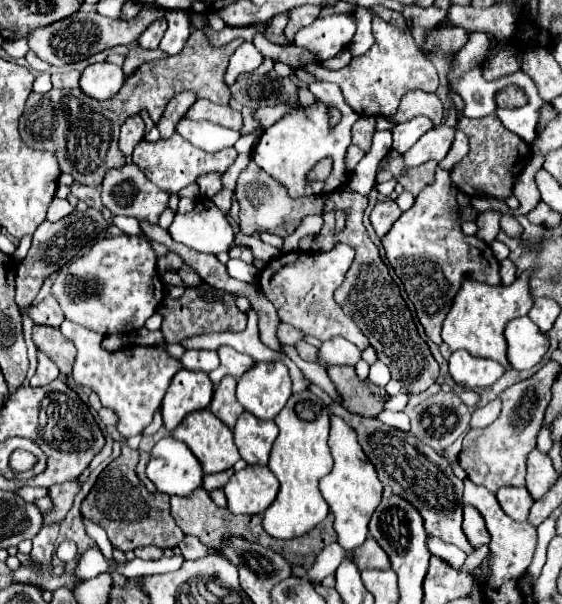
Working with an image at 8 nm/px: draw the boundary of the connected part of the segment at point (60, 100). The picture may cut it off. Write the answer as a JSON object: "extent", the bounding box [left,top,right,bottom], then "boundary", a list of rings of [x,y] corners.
{"extent":[20,30,242,186],"boundary":[[[194,30],[180,54],[168,56],[158,62],[150,62],[146,64],[146,68],[138,68],[134,76],[126,78],[122,92],[118,92],[114,98],[106,102],[88,98],[80,88],[52,88],[46,94],[32,92],[20,118],[20,136],[26,144],[30,144],[30,148],[46,148],[56,152],[60,170],[72,174],[74,180],[86,186],[100,186],[108,170],[126,164],[124,154],[118,148],[118,132],[128,116],[146,110],[157,124],[168,100],[184,90],[190,90],[196,94],[196,98],[206,98],[214,104],[228,104],[230,92],[224,82],[224,74],[230,56],[240,44],[242,38],[236,38],[220,48],[214,48],[202,30]]]}

